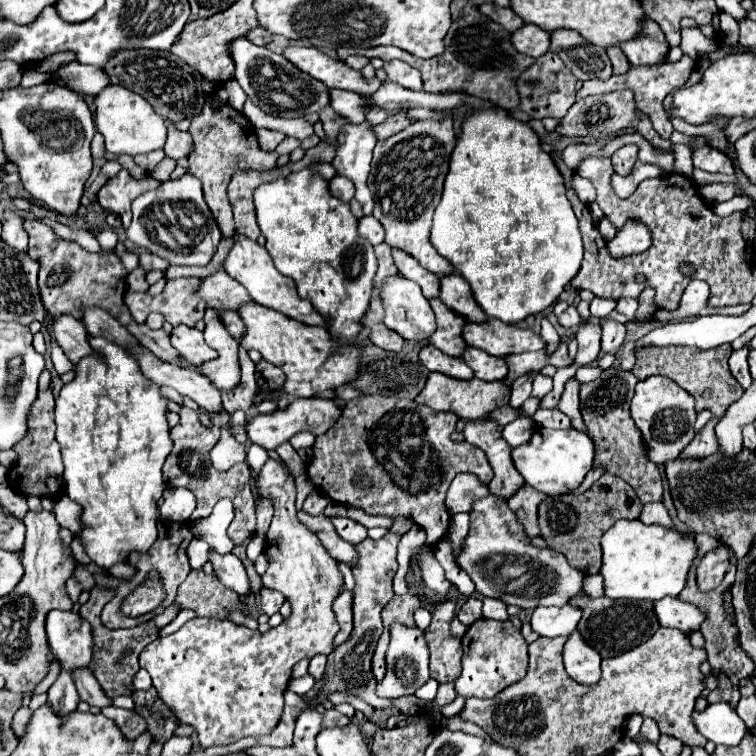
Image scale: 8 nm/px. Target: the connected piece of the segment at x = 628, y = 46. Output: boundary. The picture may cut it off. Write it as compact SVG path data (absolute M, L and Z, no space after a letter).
M650 18L644 24L644 34L640 38L634 38L620 46L630 64L634 66L650 66L650 64L662 64L668 56L668 42L662 36L662 30L658 24L654 24Z

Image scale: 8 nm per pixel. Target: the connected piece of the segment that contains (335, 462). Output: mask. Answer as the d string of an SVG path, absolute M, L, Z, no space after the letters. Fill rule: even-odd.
M382 396L350 400L334 428L316 438L308 476L338 504L362 508L366 514L390 518L402 514L414 520L426 530L428 548L434 550L450 528L450 514L444 506L444 498L454 476L470 472L476 474L482 484L490 484L494 476L482 450L468 442L456 444L450 440L456 420L458 416L452 412L436 412L414 400ZM356 476L370 476L374 488L356 488Z

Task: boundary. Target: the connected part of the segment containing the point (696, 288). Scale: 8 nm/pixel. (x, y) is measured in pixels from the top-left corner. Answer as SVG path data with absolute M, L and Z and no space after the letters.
M692 280L688 288L682 294L680 306L676 310L656 310L654 320L660 324L672 322L672 320L684 320L692 316L710 316L710 315L731 315L740 316L751 307L751 304L742 304L737 306L712 307L704 300L704 282L702 280Z

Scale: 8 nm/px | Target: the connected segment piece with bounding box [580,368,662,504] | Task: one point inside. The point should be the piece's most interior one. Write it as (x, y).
(605, 402)

